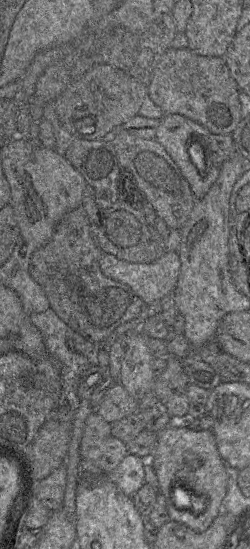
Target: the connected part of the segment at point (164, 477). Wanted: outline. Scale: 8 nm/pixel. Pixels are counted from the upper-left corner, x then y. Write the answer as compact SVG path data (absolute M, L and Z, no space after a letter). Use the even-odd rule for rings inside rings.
M172 422L157 434L157 444L155 451L150 459L146 461L151 463L155 470L158 478L158 493L161 493L165 498L167 512L171 521L183 524L196 533L202 533L211 526L214 519L220 513L227 513L223 511L222 501L227 493L228 473L225 462L218 451L216 438L212 430L193 430L187 427L185 424ZM173 487L178 487L175 488L175 491L180 491L181 495L183 494L182 492L187 492L192 497L192 499L194 497L198 498L202 501L202 505L204 504L204 501L207 501L207 511L205 513L197 511L198 515L193 515L191 512L185 512L176 509L171 498L171 490Z

